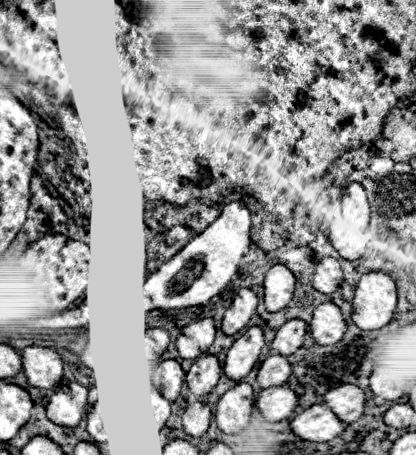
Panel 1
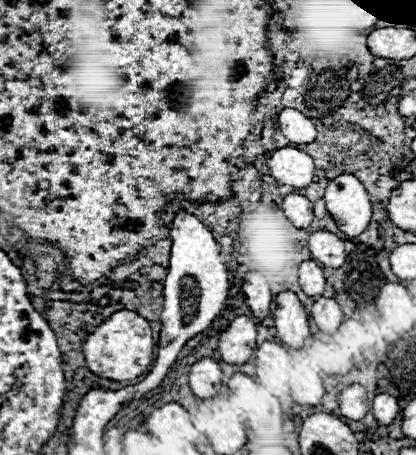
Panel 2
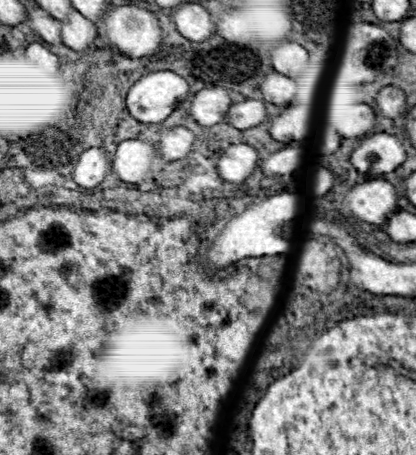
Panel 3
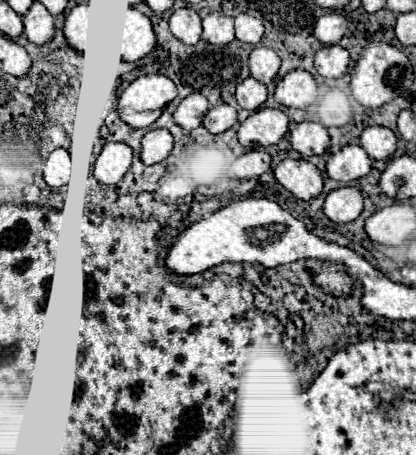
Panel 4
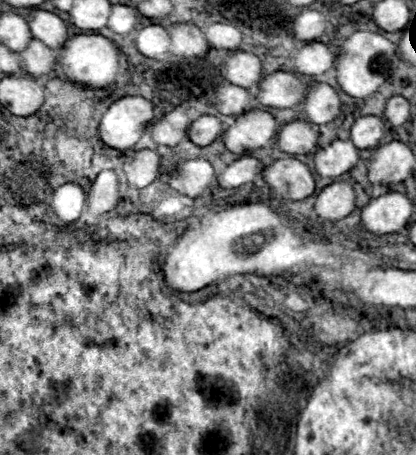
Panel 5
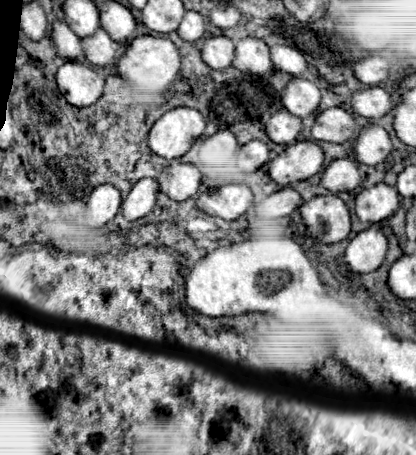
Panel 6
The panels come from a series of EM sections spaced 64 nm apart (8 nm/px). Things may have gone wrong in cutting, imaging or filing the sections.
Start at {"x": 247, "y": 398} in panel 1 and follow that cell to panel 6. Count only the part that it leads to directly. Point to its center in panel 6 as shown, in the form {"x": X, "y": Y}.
{"x": 334, "y": 126}

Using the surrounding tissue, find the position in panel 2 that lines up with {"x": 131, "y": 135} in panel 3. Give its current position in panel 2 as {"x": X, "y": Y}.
{"x": 317, "y": 169}

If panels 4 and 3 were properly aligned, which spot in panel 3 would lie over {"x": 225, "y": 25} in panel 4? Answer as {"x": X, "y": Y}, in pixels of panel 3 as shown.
{"x": 237, "y": 19}

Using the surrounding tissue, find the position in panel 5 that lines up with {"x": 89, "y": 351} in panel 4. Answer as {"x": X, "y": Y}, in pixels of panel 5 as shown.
{"x": 106, "y": 379}

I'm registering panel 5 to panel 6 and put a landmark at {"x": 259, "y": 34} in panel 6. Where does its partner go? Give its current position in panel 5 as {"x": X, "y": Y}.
{"x": 187, "y": 17}

